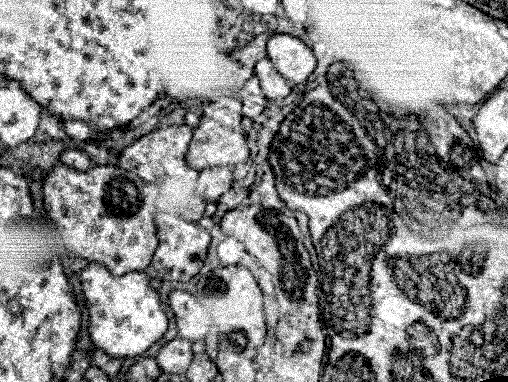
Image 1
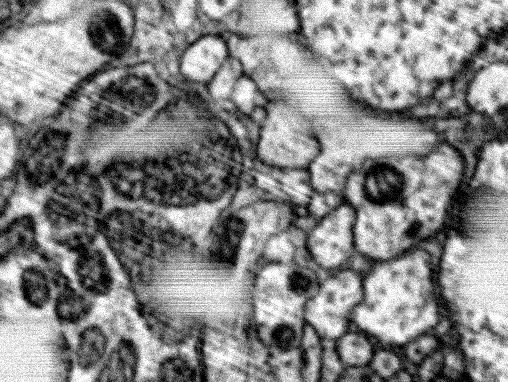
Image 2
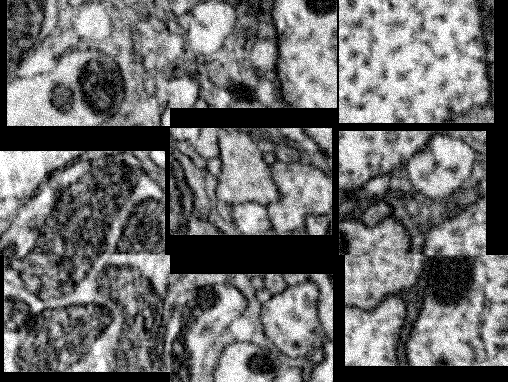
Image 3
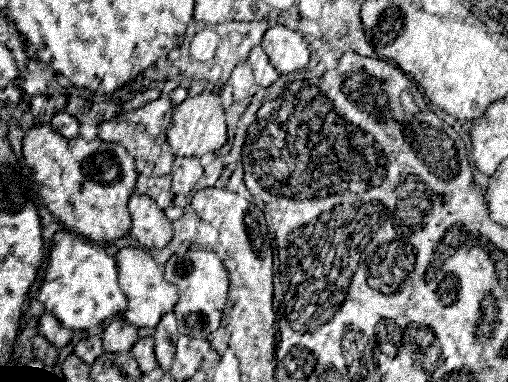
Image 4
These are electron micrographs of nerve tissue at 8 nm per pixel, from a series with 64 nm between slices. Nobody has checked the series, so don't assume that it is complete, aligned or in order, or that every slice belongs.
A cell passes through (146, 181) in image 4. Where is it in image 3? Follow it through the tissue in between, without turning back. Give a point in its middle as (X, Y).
(274, 281)

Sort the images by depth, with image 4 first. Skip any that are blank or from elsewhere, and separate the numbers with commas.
4, 2, 1, 3

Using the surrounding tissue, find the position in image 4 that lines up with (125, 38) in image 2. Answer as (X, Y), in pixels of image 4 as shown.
(369, 32)

